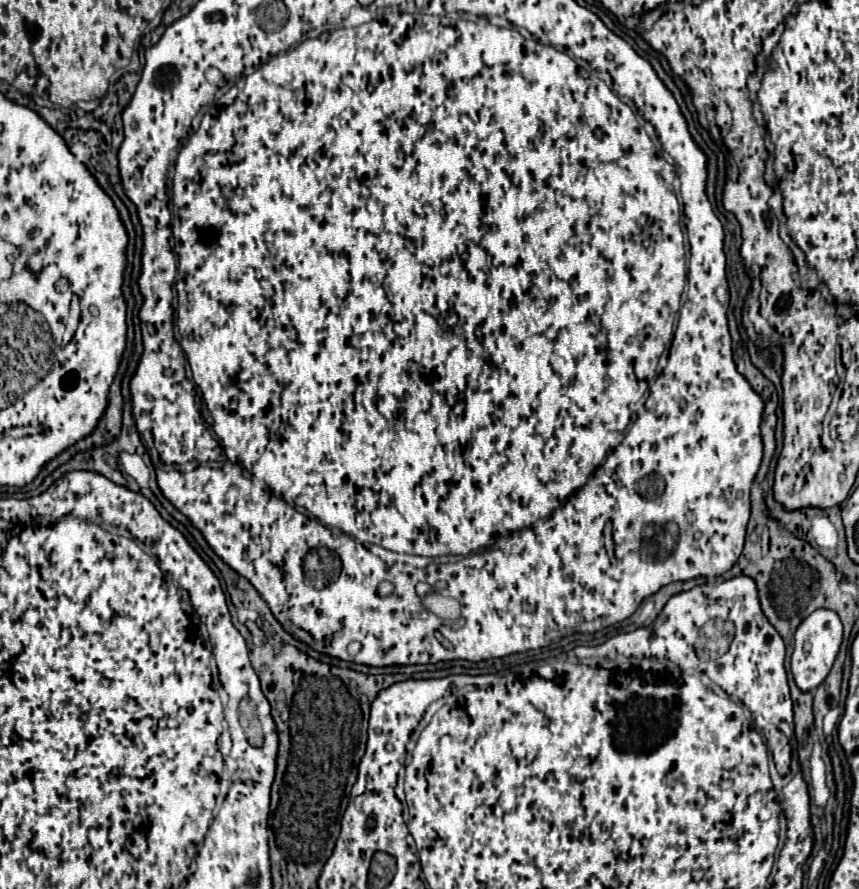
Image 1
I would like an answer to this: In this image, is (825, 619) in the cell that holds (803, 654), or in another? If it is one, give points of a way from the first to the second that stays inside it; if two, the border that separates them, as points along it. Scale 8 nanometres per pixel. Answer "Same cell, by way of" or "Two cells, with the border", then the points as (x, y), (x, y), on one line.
Same cell, by way of (801, 654), (799, 645)

